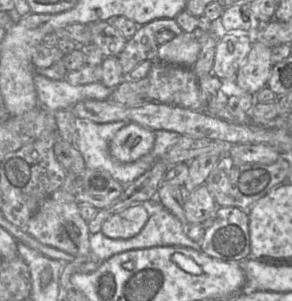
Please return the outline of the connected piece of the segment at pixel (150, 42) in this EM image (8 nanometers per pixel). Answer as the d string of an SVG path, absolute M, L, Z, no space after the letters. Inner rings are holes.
M162 18L140 25L128 39L124 49L116 56L125 75L145 60L157 60L159 44L156 35L161 30L170 30L175 35L184 33L175 18Z

